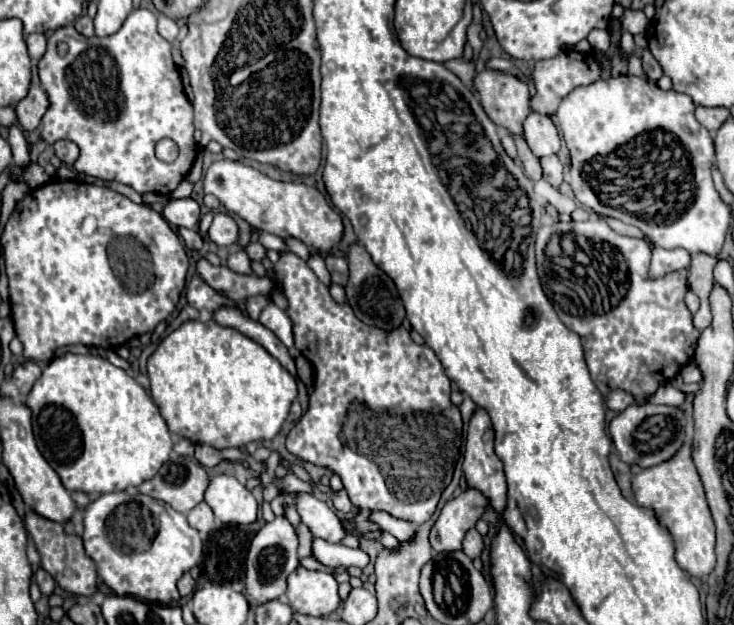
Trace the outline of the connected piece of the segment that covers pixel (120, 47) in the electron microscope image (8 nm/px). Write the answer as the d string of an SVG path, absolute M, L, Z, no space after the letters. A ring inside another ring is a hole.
M134 9L124 21L122 29L108 37L90 37L90 39L74 39L66 33L68 27L54 31L48 37L48 51L38 63L38 73L42 87L48 93L50 109L42 119L42 139L46 143L54 143L60 139L70 139L80 147L80 157L74 163L74 169L82 175L98 177L104 181L118 181L130 185L138 193L160 193L170 195L178 183L188 175L194 157L196 157L196 141L194 141L194 123L192 123L192 105L184 95L182 79L178 67L172 65L170 43L160 37L156 29L156 15L148 9ZM66 41L70 51L60 57L56 53L56 43ZM160 139L172 139L180 155L174 163L162 163L154 147Z

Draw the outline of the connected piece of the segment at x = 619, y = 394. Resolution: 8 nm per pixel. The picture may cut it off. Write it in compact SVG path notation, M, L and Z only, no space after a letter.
M616 389L614 393L610 393L608 399L606 399L606 407L610 411L624 411L632 403L634 403L634 399L626 391L620 391L620 389Z

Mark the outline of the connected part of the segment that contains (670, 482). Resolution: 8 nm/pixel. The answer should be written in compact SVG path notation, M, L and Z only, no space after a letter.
M684 443L674 457L670 457L668 461L660 463L660 465L654 465L654 467L648 467L648 469L642 469L634 479L632 479L632 491L634 491L634 501L640 505L640 507L650 507L654 513L656 513L656 519L658 523L670 531L672 539L674 539L674 547L676 547L676 561L678 565L688 571L690 575L694 577L704 577L708 575L714 565L716 565L716 555L714 555L714 545L716 545L716 533L714 533L714 521L712 521L712 515L710 515L710 509L706 505L706 497L704 497L704 489L702 489L702 483L700 483L700 477L698 477L698 471L694 469L694 463L692 463L692 457L690 457L692 449L688 443Z

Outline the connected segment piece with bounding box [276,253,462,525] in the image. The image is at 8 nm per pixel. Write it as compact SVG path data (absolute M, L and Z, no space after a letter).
M280 255L276 271L288 299L286 313L294 321L296 349L316 371L308 411L288 433L286 449L302 461L328 467L340 475L350 501L360 511L386 511L414 525L426 523L434 515L442 491L452 481L462 443L462 417L458 407L450 403L450 379L440 359L428 345L416 345L404 327L386 335L382 329L364 325L348 303L340 305L330 297L326 285L320 283L318 289L318 277L298 255Z

